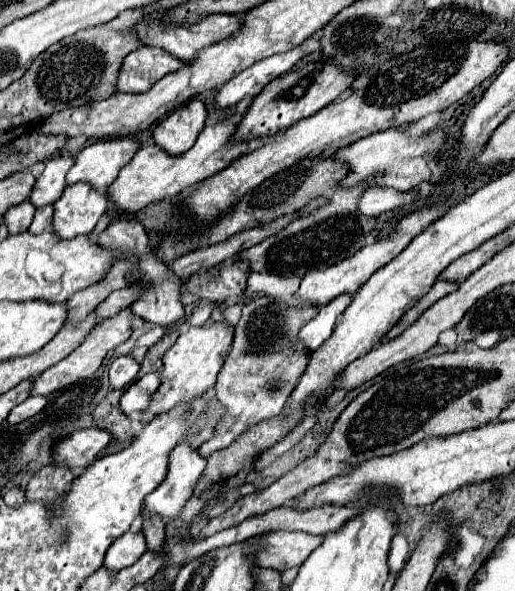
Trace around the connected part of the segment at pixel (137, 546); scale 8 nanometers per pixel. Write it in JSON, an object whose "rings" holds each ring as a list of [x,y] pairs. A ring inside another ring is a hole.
{"rings":[[[125,532],[107,550],[105,566],[111,572],[117,572],[121,568],[131,566],[137,558],[141,558],[141,554],[145,550],[147,550],[147,542],[145,542],[145,536],[141,532]]]}

